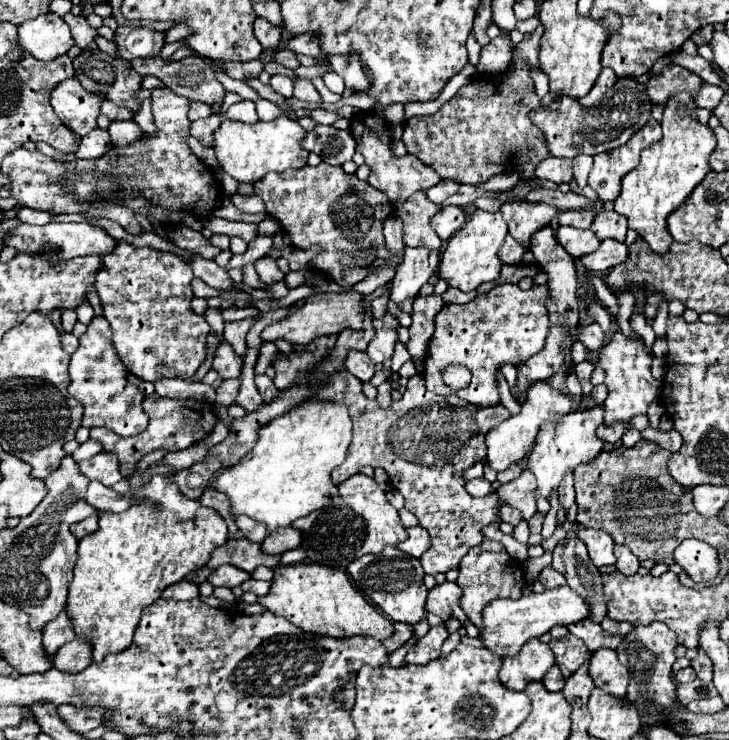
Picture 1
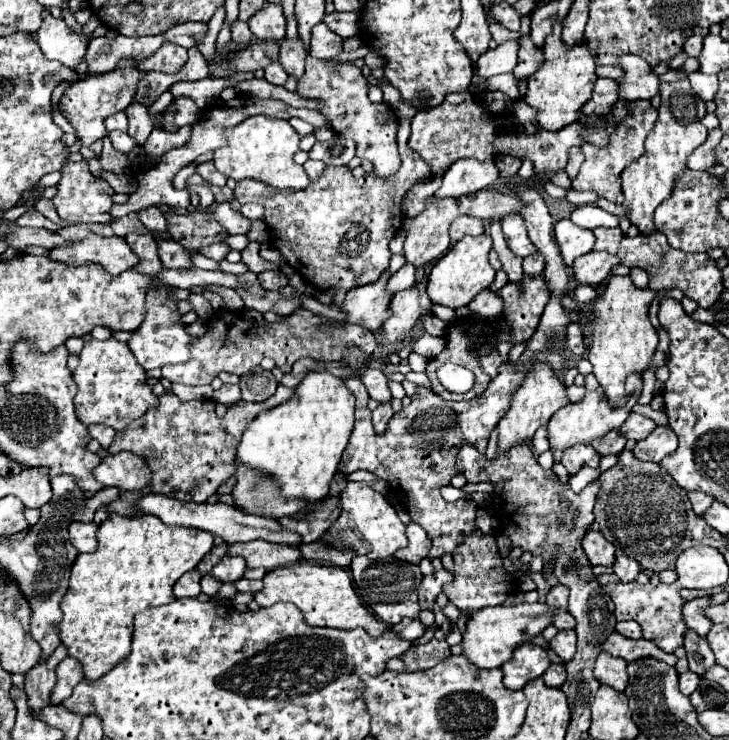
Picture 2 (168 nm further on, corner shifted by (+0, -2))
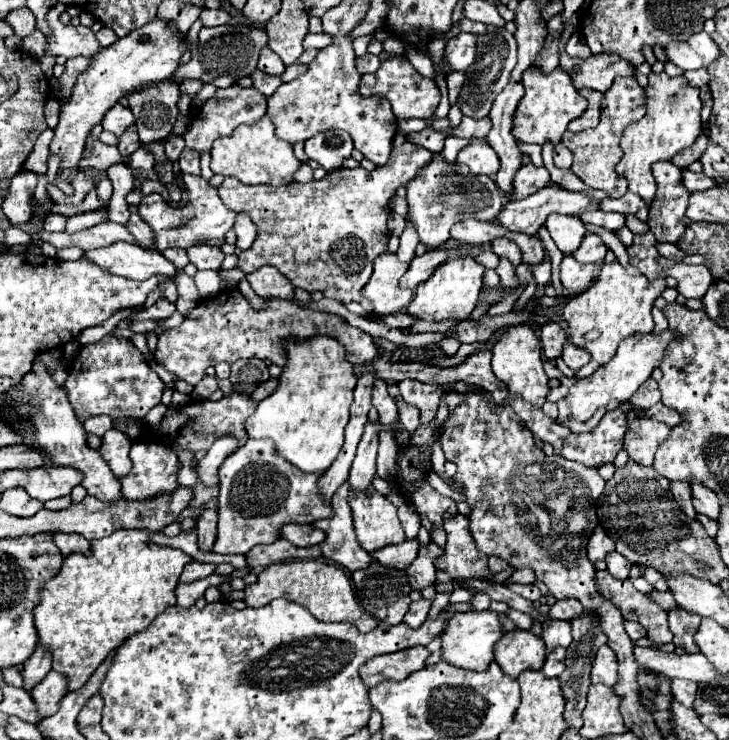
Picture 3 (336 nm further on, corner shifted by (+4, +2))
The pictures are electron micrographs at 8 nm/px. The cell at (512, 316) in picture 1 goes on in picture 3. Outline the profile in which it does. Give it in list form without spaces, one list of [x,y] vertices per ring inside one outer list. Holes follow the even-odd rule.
[[[542,261],[538,265],[532,265],[532,275],[538,283],[538,291],[542,291],[550,283],[550,261]]]

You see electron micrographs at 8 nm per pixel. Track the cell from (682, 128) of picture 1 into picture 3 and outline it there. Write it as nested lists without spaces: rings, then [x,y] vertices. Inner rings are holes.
[[[650,73],[648,75],[648,87],[646,87],[646,115],[630,125],[620,141],[620,147],[624,151],[622,161],[616,165],[616,171],[626,177],[628,191],[640,195],[646,205],[652,203],[656,195],[656,181],[652,175],[652,163],[654,161],[670,161],[678,151],[694,145],[698,135],[702,133],[700,123],[700,109],[702,101],[698,97],[698,89],[690,87],[684,77],[668,77],[666,73]]]

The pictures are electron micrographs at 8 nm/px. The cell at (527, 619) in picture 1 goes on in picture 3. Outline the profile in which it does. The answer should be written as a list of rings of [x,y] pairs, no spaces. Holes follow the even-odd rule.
[[[484,609],[484,611],[466,611],[456,613],[450,621],[446,631],[442,633],[442,651],[444,661],[472,671],[484,671],[494,659],[494,645],[504,635],[504,627],[500,623],[500,613]]]

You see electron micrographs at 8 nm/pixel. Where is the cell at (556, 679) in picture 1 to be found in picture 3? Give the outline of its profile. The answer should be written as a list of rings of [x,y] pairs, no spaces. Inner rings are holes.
[[[566,649],[550,651],[546,657],[546,663],[542,667],[542,673],[546,677],[558,677],[564,671],[564,655],[566,655]]]

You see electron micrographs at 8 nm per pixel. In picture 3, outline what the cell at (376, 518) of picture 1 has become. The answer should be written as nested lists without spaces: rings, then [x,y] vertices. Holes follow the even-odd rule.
[[[372,485],[366,491],[348,491],[348,505],[352,507],[354,527],[364,551],[374,553],[386,545],[396,545],[406,539],[396,515],[396,507],[382,497]]]

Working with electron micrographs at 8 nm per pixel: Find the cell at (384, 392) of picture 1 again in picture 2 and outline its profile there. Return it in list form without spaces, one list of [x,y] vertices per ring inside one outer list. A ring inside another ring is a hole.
[[[382,403],[382,405],[378,405],[376,411],[372,411],[372,425],[374,425],[374,431],[376,431],[378,435],[382,435],[382,433],[386,431],[388,421],[390,421],[392,415],[394,415],[394,413],[392,413],[390,403]]]

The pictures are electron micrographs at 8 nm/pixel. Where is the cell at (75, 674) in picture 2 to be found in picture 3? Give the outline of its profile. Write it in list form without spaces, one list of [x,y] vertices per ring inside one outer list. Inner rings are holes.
[[[54,669],[30,691],[40,717],[50,717],[58,711],[62,697],[68,693],[66,675],[58,675]]]

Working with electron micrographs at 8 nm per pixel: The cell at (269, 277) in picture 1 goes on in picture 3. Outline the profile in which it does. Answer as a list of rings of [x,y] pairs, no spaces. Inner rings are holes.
[[[260,267],[254,273],[248,273],[246,279],[260,297],[294,297],[294,285],[274,267]]]

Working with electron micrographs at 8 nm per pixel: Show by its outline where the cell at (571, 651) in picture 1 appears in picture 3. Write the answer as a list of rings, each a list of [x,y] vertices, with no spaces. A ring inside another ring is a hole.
[[[548,619],[542,625],[542,639],[548,647],[548,651],[556,649],[556,647],[570,647],[572,643],[572,629],[568,621],[556,621],[556,619]]]

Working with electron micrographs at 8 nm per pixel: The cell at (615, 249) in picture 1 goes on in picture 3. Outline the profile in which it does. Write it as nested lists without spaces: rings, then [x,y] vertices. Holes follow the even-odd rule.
[[[564,255],[560,265],[560,281],[568,291],[580,293],[594,283],[598,271],[600,267],[596,263],[578,263],[572,255]]]

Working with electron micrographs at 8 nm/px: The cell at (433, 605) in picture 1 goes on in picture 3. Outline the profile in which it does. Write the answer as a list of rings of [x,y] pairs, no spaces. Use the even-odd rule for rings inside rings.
[[[430,541],[428,545],[420,545],[418,557],[406,569],[408,581],[410,581],[414,591],[422,591],[434,583],[434,579],[436,579],[434,561],[438,559],[438,555],[442,555],[442,549],[436,543]]]

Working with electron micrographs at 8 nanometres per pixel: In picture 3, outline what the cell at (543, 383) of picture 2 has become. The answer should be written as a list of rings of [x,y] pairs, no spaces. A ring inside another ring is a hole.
[[[514,325],[510,327],[502,339],[494,345],[492,349],[492,371],[494,375],[506,385],[510,397],[522,397],[526,403],[532,407],[542,407],[546,403],[546,395],[550,391],[548,385],[548,375],[542,369],[542,351],[540,351],[540,341],[534,335],[534,331],[528,325]]]

